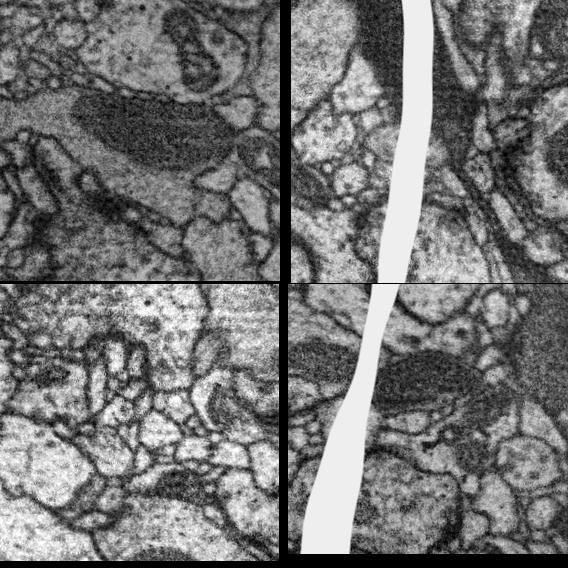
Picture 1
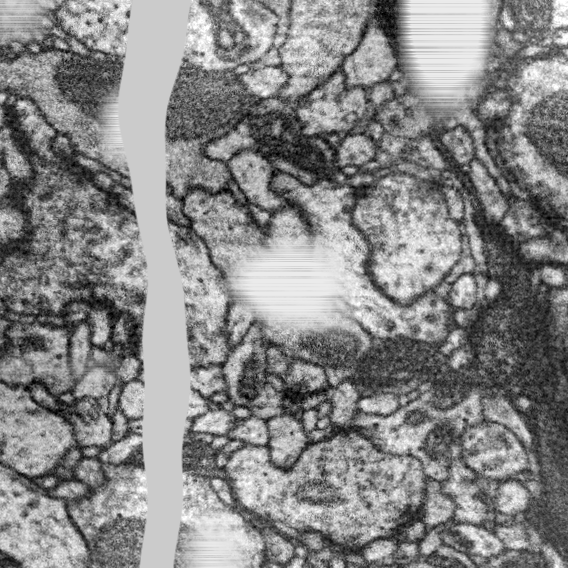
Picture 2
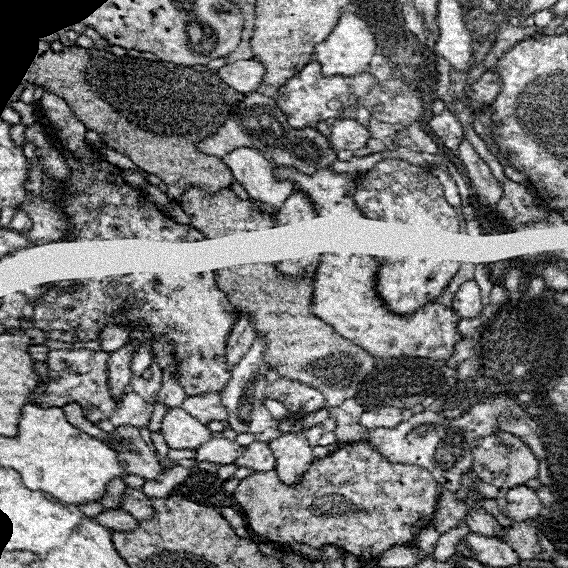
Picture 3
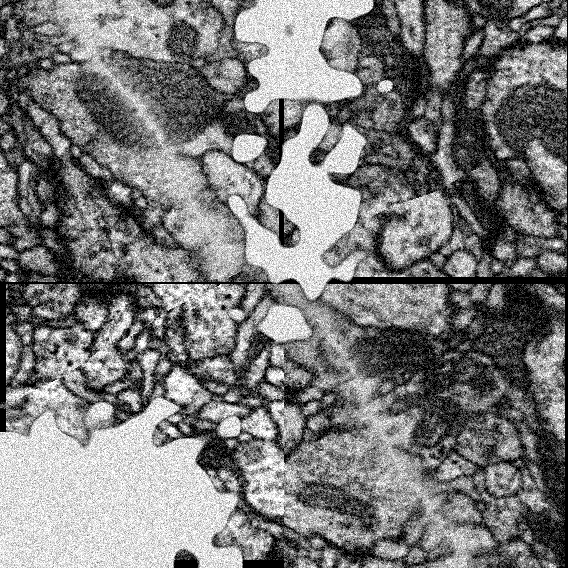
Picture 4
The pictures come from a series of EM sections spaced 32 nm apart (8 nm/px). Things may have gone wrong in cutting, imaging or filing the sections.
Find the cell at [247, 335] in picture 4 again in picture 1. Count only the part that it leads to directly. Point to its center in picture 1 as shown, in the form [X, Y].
[212, 397]

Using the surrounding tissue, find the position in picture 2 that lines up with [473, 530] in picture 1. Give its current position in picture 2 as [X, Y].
[436, 515]

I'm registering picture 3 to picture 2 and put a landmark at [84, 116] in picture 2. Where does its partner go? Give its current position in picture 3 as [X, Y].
[112, 113]

